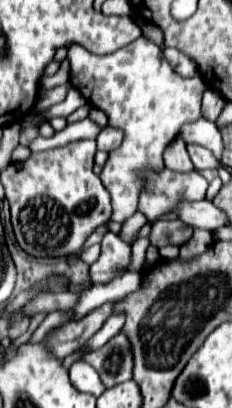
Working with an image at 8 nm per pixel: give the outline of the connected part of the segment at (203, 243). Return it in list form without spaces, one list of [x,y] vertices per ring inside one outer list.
[[[195,230],[193,238],[181,248],[179,260],[181,262],[189,262],[189,260],[197,258],[199,254],[204,253],[211,246],[212,242],[211,232],[207,232],[207,230]]]

